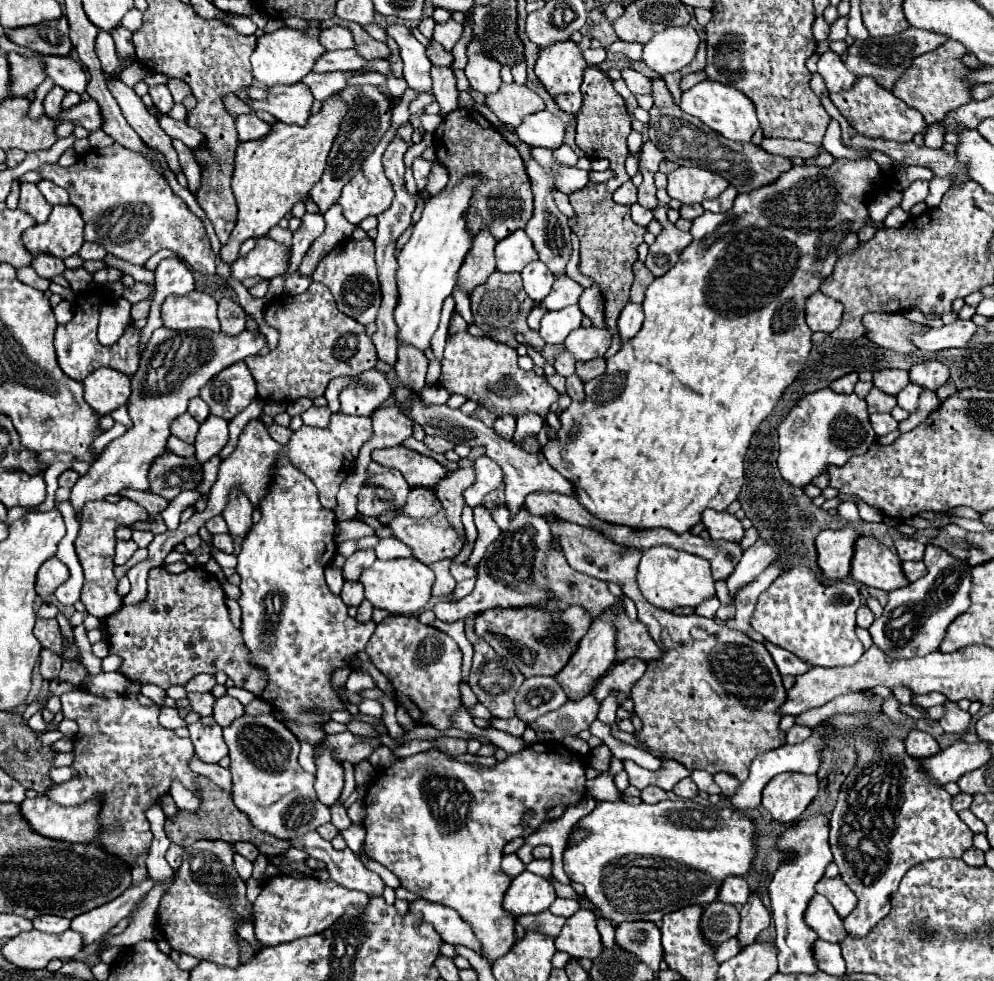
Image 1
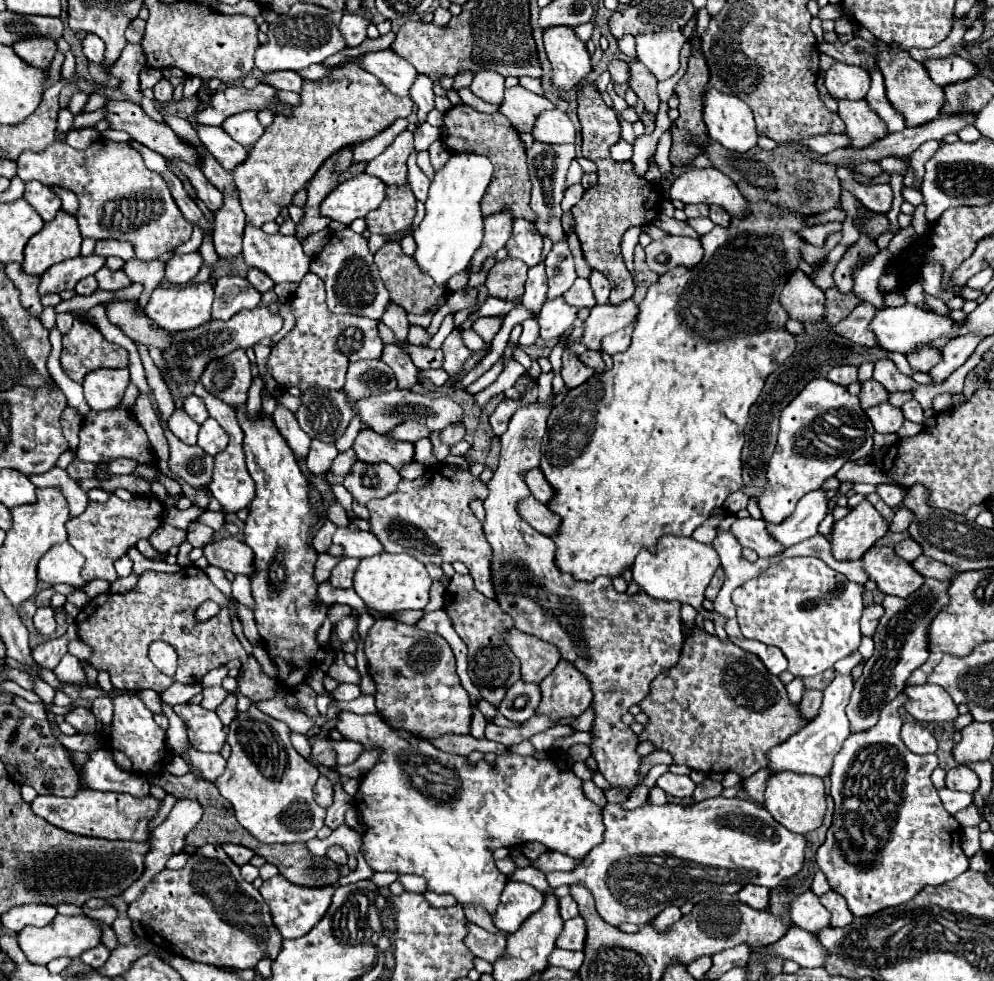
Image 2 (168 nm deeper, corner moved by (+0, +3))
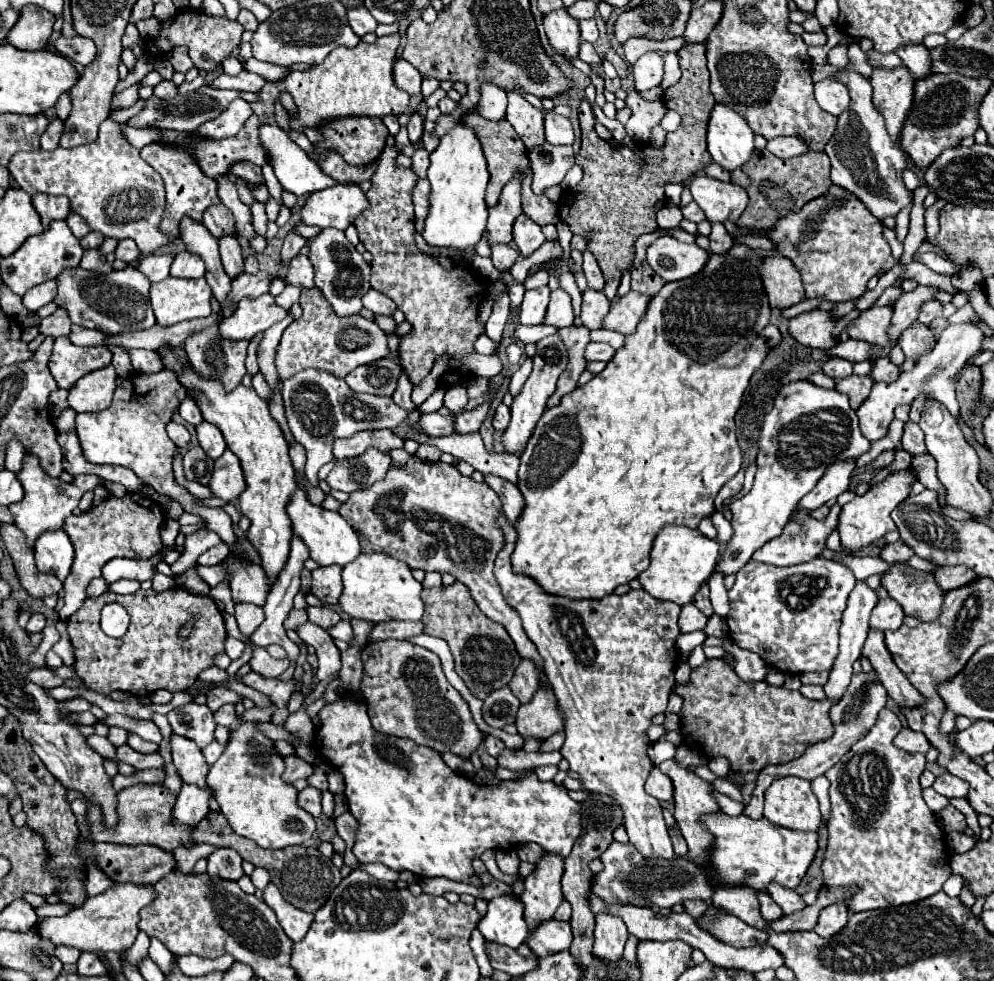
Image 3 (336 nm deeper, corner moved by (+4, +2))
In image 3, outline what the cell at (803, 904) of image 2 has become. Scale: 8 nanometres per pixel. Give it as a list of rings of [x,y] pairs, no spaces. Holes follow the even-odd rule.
[[[768,884],[766,892],[772,896],[772,900],[782,908],[784,914],[794,914],[798,910],[802,910],[806,904],[802,900],[800,894],[796,894],[796,890],[790,890],[790,888],[784,888],[780,884]]]

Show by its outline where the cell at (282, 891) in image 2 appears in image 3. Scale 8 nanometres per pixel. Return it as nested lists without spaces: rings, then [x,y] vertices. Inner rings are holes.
[[[268,884],[266,892],[264,892],[264,900],[276,912],[278,922],[280,922],[282,930],[288,934],[288,938],[298,942],[298,940],[302,940],[306,936],[306,932],[308,932],[308,928],[310,928],[310,924],[314,920],[312,914],[298,912],[298,908],[292,908],[292,904],[288,904],[280,896],[280,892],[278,892],[278,888],[274,884]]]

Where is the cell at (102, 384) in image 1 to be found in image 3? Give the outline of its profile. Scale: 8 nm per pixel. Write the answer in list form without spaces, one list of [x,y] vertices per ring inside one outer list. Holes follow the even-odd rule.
[[[112,364],[82,376],[68,394],[68,406],[74,412],[100,412],[110,406],[118,376]]]

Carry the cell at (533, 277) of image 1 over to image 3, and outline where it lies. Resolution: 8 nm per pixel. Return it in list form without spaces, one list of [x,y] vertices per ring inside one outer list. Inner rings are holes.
[[[548,286],[528,290],[524,294],[524,302],[520,306],[520,322],[526,324],[526,326],[542,324],[548,300],[550,300],[550,288]]]

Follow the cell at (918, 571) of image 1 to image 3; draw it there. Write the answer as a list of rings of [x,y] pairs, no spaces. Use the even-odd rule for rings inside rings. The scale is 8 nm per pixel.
[[[942,566],[934,576],[936,576],[936,582],[946,592],[968,586],[974,580],[978,580],[978,574],[974,570],[970,570],[970,568],[966,568],[966,566]]]

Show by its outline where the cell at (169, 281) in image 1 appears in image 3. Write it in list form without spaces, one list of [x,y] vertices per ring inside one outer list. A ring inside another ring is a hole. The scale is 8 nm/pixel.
[[[180,252],[176,254],[174,262],[172,262],[172,270],[170,270],[170,276],[174,278],[202,278],[206,272],[204,268],[204,262],[198,254],[192,254],[192,252]]]

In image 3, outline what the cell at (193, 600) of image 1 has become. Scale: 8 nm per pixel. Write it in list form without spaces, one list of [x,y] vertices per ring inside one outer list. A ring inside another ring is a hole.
[[[170,588],[162,594],[150,590],[136,590],[134,594],[120,596],[114,592],[104,592],[96,598],[86,598],[82,608],[68,618],[68,634],[70,642],[76,652],[76,672],[86,682],[88,688],[92,688],[98,694],[110,694],[114,690],[128,692],[136,698],[150,696],[156,690],[168,690],[168,692],[182,692],[188,688],[188,684],[194,684],[198,680],[198,674],[204,668],[214,666],[214,656],[224,652],[224,640],[226,640],[226,628],[222,612],[216,608],[214,600],[208,596],[194,596],[186,592],[184,588]],[[108,602],[118,602],[126,608],[130,614],[130,628],[122,638],[110,638],[100,630],[100,610]],[[194,618],[194,628],[188,638],[180,636],[180,628],[186,626]]]

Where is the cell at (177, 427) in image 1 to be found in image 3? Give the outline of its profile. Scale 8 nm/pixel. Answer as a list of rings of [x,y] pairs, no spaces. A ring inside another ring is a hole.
[[[170,422],[168,424],[168,436],[170,436],[170,440],[180,448],[180,446],[186,446],[188,442],[190,442],[190,434],[188,434],[188,430],[182,426],[182,424],[176,424],[176,422]]]

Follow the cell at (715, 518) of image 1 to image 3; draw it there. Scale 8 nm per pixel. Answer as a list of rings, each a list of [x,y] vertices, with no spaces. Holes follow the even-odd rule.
[[[834,504],[826,520],[808,518],[800,524],[796,524],[796,520],[788,520],[788,524],[782,530],[782,536],[778,536],[778,538],[770,540],[768,544],[764,544],[762,548],[758,548],[752,558],[758,562],[764,562],[764,564],[772,564],[772,566],[794,566],[794,564],[816,560],[822,554],[822,550],[826,548],[828,534],[838,526],[838,514],[840,514],[840,506]]]

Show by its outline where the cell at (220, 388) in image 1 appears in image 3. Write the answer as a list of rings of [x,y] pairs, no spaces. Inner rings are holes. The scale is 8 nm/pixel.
[[[218,320],[214,326],[208,326],[208,328],[200,330],[200,332],[194,332],[192,336],[188,336],[188,340],[184,342],[184,350],[188,352],[188,360],[190,360],[190,364],[192,364],[192,366],[194,366],[194,368],[204,376],[204,378],[220,380],[220,382],[224,384],[224,388],[226,388],[226,390],[234,390],[234,388],[240,384],[242,376],[246,374],[244,358],[246,358],[248,340],[224,340],[224,338],[220,336],[220,332],[218,332],[218,324],[220,324],[220,320]]]

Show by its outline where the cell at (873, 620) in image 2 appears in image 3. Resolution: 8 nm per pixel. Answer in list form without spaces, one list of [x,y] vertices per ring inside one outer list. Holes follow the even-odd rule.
[[[882,598],[872,610],[870,628],[898,630],[902,626],[902,620],[904,620],[904,610],[892,598]]]

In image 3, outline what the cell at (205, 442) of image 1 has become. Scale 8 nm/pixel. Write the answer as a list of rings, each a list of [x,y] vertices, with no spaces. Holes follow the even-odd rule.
[[[202,422],[196,426],[196,434],[198,434],[198,442],[200,442],[202,450],[212,460],[216,460],[226,450],[226,442],[224,442],[224,436],[218,430],[218,426],[214,426],[210,422]]]

